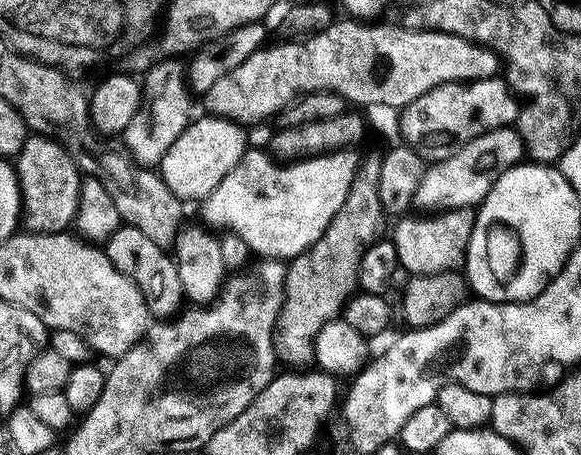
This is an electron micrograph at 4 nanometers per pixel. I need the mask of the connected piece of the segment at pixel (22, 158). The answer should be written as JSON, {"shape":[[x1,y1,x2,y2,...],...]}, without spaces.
{"shape":[[32,134,16,157,18,189,22,192,22,216,27,232,64,232,75,223,83,177,74,160,57,140]]}

